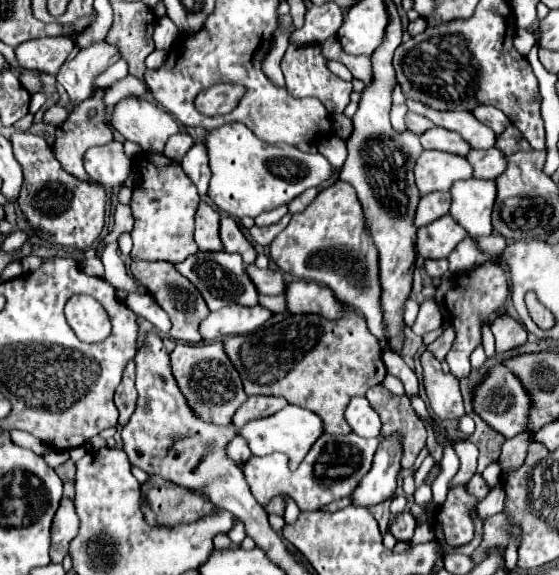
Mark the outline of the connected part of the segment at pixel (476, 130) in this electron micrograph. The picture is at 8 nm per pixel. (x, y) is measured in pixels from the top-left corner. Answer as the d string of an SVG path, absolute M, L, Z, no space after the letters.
M408 101L408 109L430 119L438 127L458 133L472 149L490 149L494 145L496 133L478 119L474 119L470 111L436 111L420 101Z

